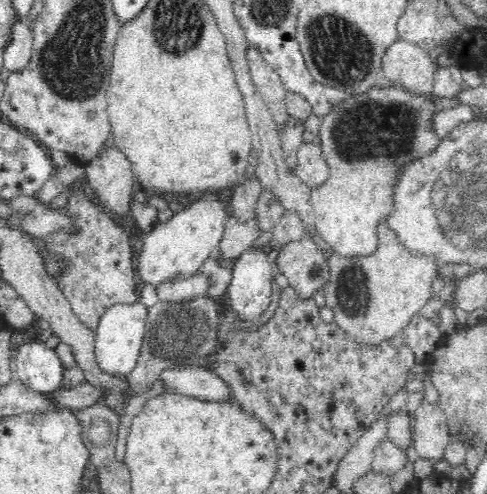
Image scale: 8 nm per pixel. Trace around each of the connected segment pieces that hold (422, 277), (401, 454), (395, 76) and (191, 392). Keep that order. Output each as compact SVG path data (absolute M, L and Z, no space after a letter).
M380 222L378 226L378 250L370 256L346 256L342 258L340 254L332 255L330 262L330 280L323 288L325 304L333 309L335 313L334 321L346 332L354 336L361 336L362 340L373 340L374 343L391 338L400 331L419 310L435 296L432 292L432 284L440 275L437 256L434 252L421 252L413 248L404 248L402 240L388 222Z
M386 438L374 446L371 470L379 474L393 475L402 470L407 462L408 454L404 446Z
M397 38L390 44L381 59L380 76L390 83L404 84L414 92L432 95L435 72L438 67L424 50L410 41Z
M194 362L186 368L167 368L159 375L164 388L172 394L202 398L206 401L222 401L231 397L228 387L216 378L208 368Z

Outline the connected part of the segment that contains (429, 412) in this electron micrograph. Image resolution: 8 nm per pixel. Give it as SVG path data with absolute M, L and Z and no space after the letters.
M422 392L425 396L420 402L420 407L416 410L416 427L415 427L415 449L418 456L424 459L434 459L440 461L443 458L444 448L448 445L452 437L449 435L447 428L447 419L444 412L436 405L428 402L428 394Z

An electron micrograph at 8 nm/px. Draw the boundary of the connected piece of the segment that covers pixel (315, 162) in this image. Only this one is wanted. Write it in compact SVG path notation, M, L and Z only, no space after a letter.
M302 142L294 160L295 173L312 188L323 183L329 176L327 162L321 153L321 146Z

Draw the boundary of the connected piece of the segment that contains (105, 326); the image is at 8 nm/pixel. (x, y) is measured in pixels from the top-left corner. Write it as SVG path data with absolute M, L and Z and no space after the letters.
M141 299L131 302L116 302L102 312L95 328L95 353L97 361L106 372L125 376L132 371L140 356L140 346L142 346L147 329L147 312L148 305Z

